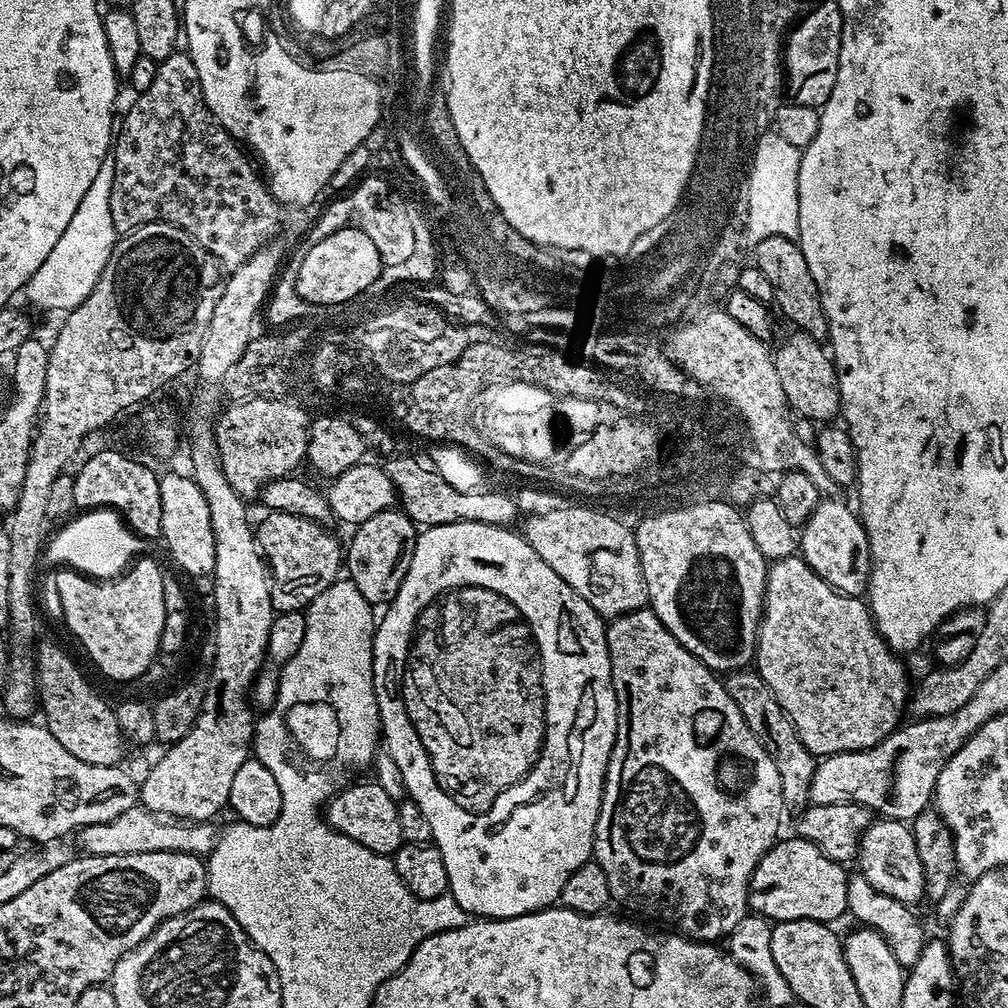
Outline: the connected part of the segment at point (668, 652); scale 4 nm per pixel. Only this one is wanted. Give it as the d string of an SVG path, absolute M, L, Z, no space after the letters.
M645 606L637 612L615 617L607 625L606 631L612 685L616 691L616 741L608 759L608 773L604 776L604 793L596 823L595 863L602 866L615 903L620 903L632 912L641 912L652 920L661 920L672 927L669 929L690 940L723 941L732 935L738 922L749 915L748 887L752 875L758 862L781 835L780 819L786 816L786 809L782 802L782 778L778 778L778 766L774 766L770 754L752 733L750 726L746 726L746 718L742 718L742 710L738 710L734 698L730 698L730 694L724 689L723 679L707 668L698 657L690 654L690 650L686 650L686 646L682 646L682 642L678 642L678 638L674 638L674 634L670 634L666 626L662 626L651 607Z

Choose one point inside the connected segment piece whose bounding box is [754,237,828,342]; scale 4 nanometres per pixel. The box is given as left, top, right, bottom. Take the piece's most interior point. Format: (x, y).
(795, 292)

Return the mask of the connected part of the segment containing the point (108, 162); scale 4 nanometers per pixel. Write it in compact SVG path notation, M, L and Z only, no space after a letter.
M108 155L102 158L102 166L98 166L98 174L86 194L82 194L82 202L78 202L78 210L74 210L74 218L62 230L62 238L58 238L54 250L46 257L46 262L34 270L34 274L22 289L25 296L36 308L45 308L48 312L67 314L77 308L94 290L102 270L106 270L106 262L110 262L110 254L116 245L118 234L114 230L114 218L110 218L110 186L114 186L114 158Z

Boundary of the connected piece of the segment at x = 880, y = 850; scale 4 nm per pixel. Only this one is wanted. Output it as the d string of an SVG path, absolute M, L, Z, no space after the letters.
M877 819L860 839L859 864L858 872L865 876L870 886L882 894L909 906L916 906L919 900L925 899L924 871L918 856L918 846L914 842L911 827L905 821Z

